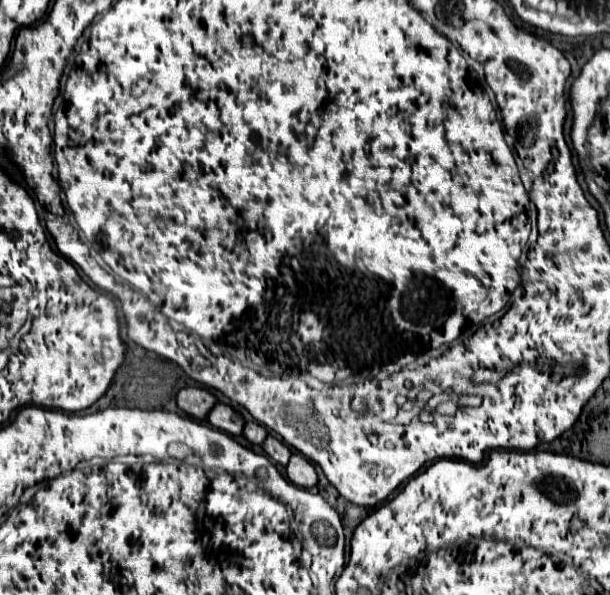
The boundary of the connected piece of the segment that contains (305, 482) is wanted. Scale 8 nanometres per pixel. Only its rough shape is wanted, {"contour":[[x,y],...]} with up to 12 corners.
{"contour":[[297,452],[287,464],[287,476],[301,488],[319,482],[315,466]]}

